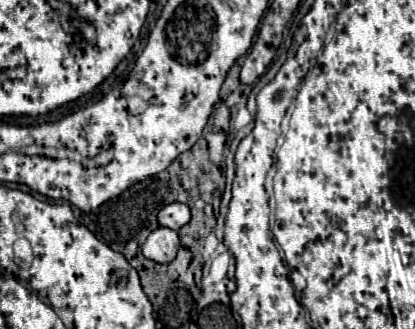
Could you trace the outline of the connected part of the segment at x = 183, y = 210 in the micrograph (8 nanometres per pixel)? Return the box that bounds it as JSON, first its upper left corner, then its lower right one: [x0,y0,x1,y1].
[159,204,191,230]

